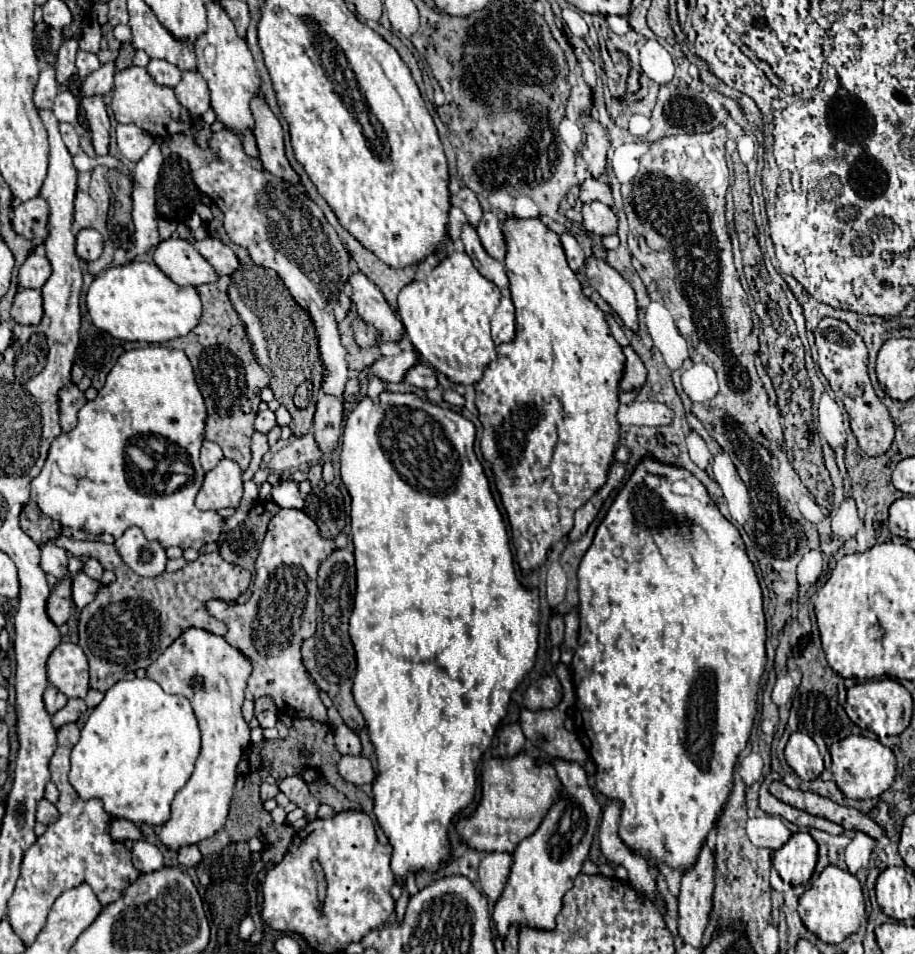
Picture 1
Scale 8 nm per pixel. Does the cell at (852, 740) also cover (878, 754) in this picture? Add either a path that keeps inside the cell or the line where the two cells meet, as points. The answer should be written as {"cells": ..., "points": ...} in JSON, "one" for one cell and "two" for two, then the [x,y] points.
{"cells":"one","points":[[864,750]]}

